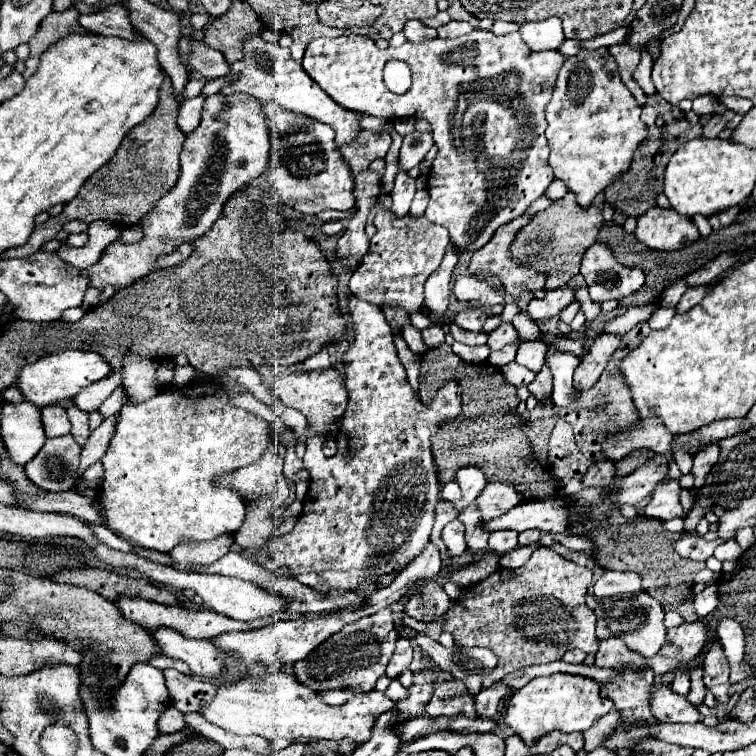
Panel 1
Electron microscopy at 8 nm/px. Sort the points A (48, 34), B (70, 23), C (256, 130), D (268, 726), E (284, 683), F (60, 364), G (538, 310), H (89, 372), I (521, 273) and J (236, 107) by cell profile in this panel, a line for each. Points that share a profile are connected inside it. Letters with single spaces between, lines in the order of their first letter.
A B
C J
D E
F H
G
I

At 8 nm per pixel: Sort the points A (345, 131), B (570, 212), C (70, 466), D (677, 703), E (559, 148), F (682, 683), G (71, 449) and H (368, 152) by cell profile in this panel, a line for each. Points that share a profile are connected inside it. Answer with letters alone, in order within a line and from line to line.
A
B
C G
D
E
F
H

